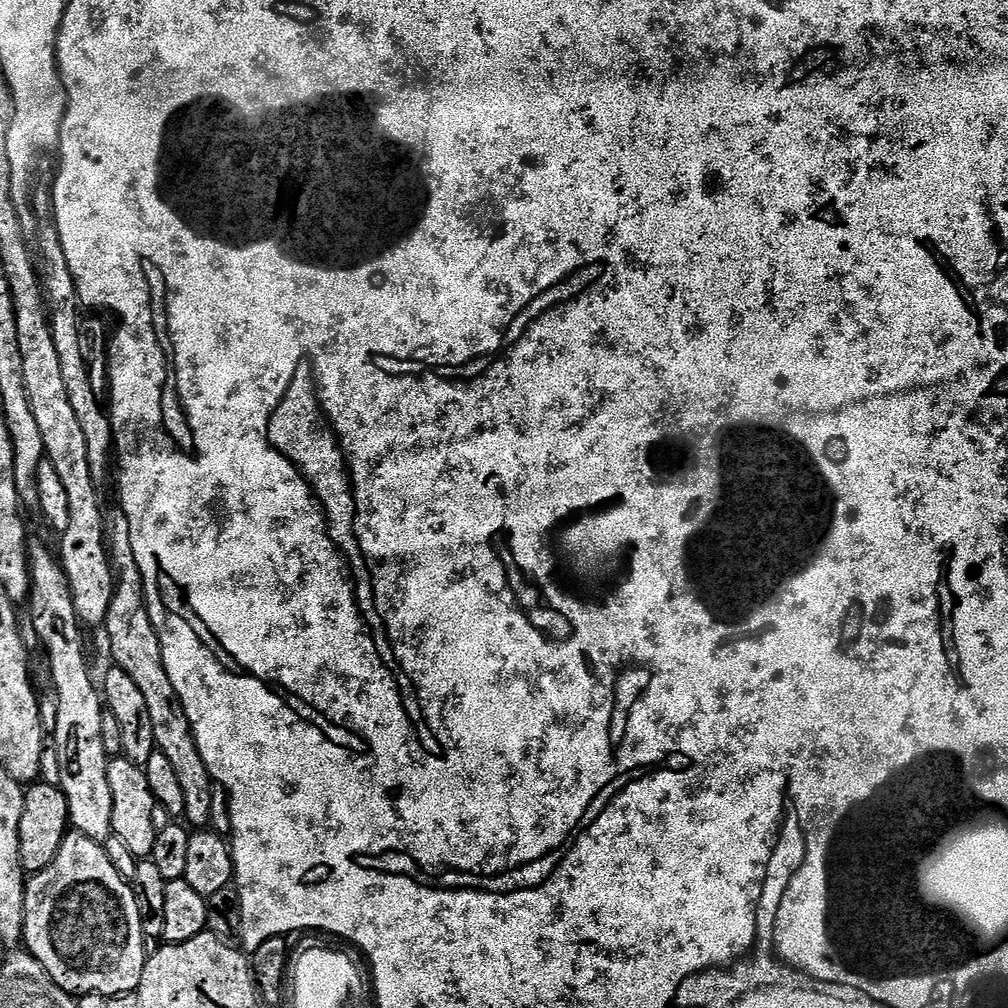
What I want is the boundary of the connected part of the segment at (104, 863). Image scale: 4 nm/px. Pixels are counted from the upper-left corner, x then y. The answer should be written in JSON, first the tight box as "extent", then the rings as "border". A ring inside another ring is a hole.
{"extent":[22,830,146,998],"border":[[[75,830],[69,831],[54,862],[27,881],[22,944],[55,984],[77,997],[97,992],[103,998],[111,998],[139,989],[146,959],[146,941],[142,918],[138,914],[138,902],[131,883],[123,880],[118,870],[114,870],[114,862],[110,862],[101,841],[86,838],[86,834]]]}

